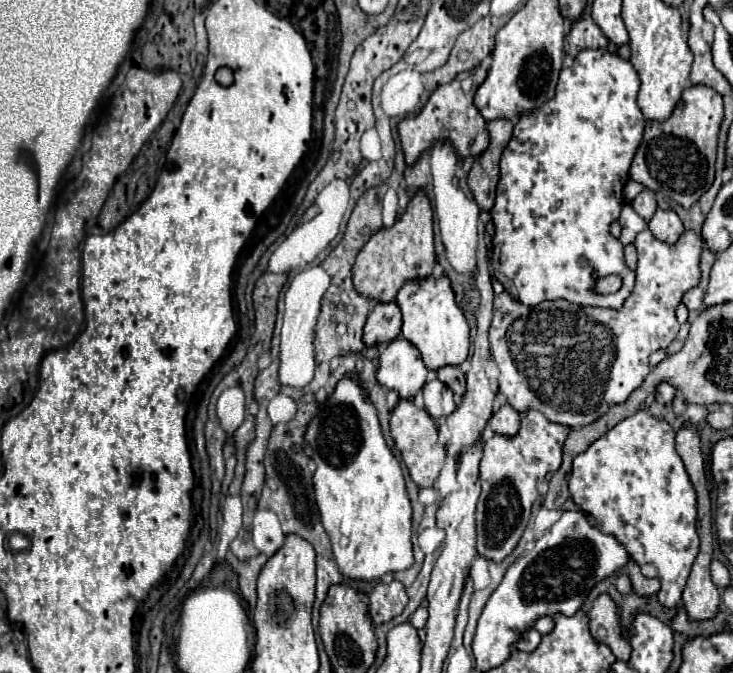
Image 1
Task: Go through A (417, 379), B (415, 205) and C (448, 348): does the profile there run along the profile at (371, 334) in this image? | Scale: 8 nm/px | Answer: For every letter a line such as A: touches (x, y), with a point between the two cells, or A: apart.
A: touches (391, 341)
B: touches (384, 302)
C: touches (401, 317)

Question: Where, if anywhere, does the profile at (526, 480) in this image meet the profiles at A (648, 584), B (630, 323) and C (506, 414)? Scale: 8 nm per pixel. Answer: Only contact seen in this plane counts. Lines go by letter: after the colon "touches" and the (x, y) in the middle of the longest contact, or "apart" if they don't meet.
A: apart
B: touches (546, 418)
C: touches (516, 432)

